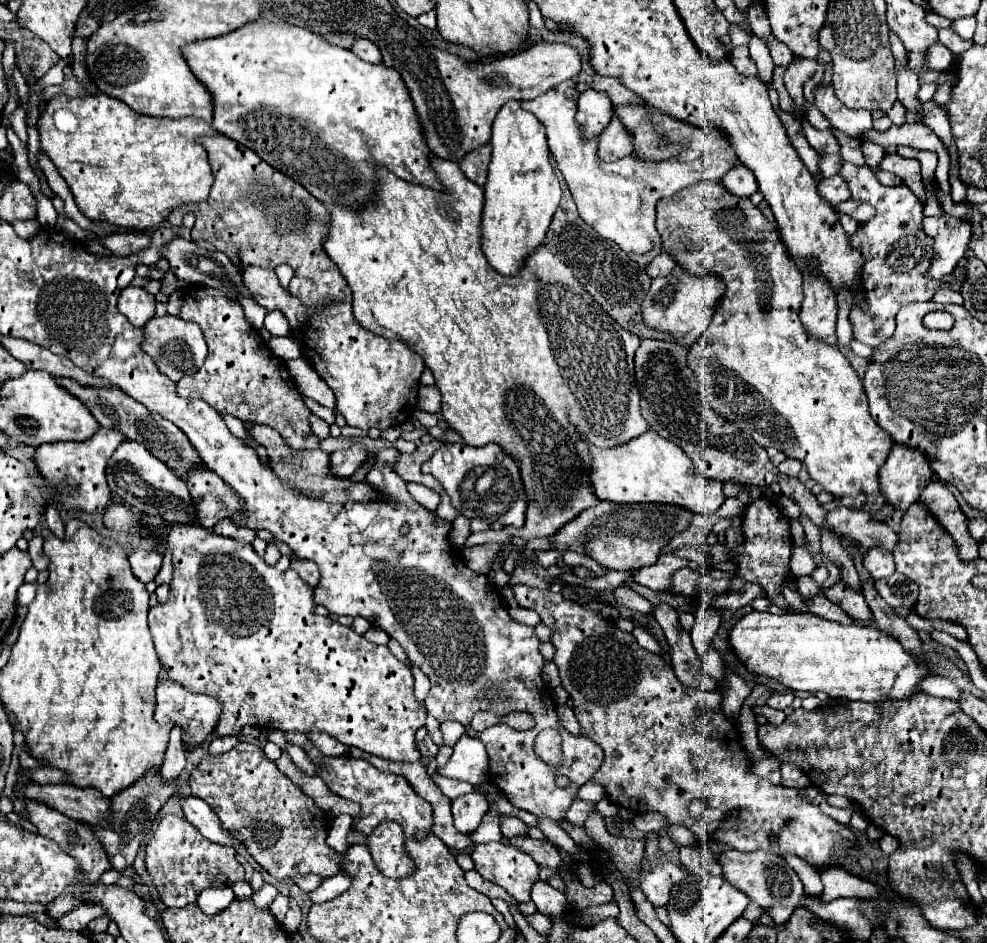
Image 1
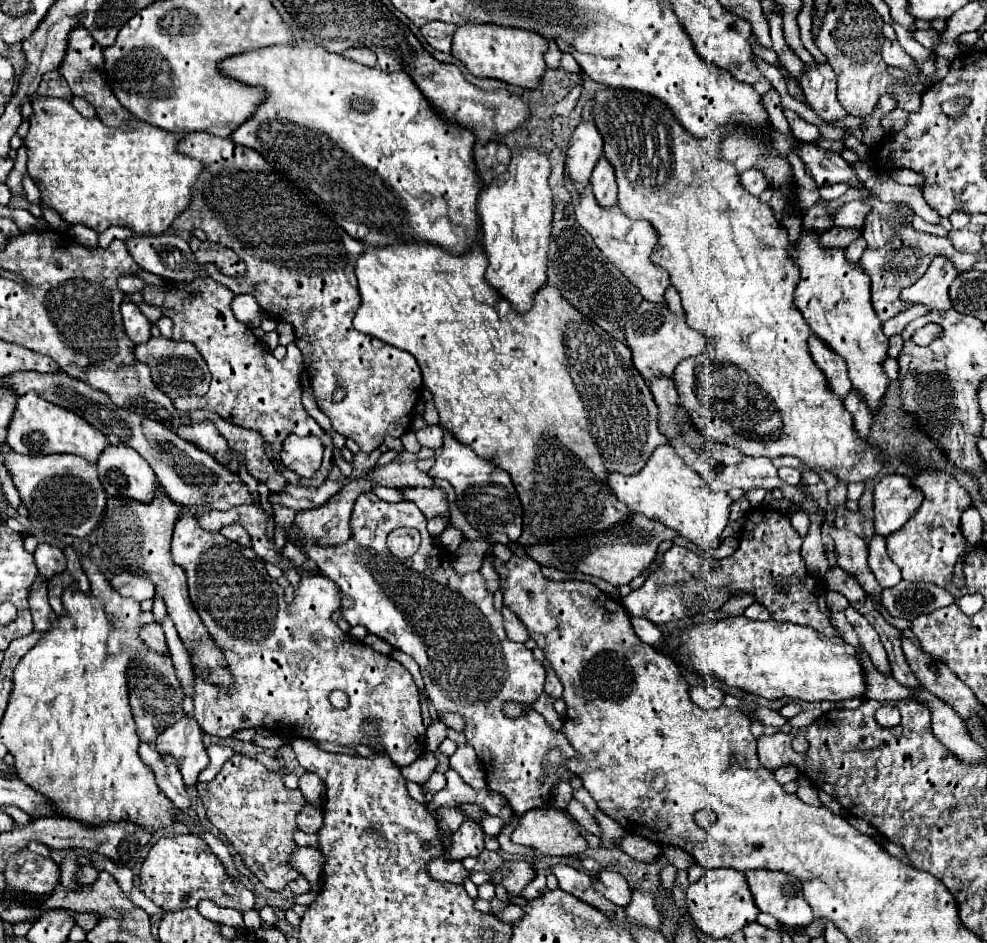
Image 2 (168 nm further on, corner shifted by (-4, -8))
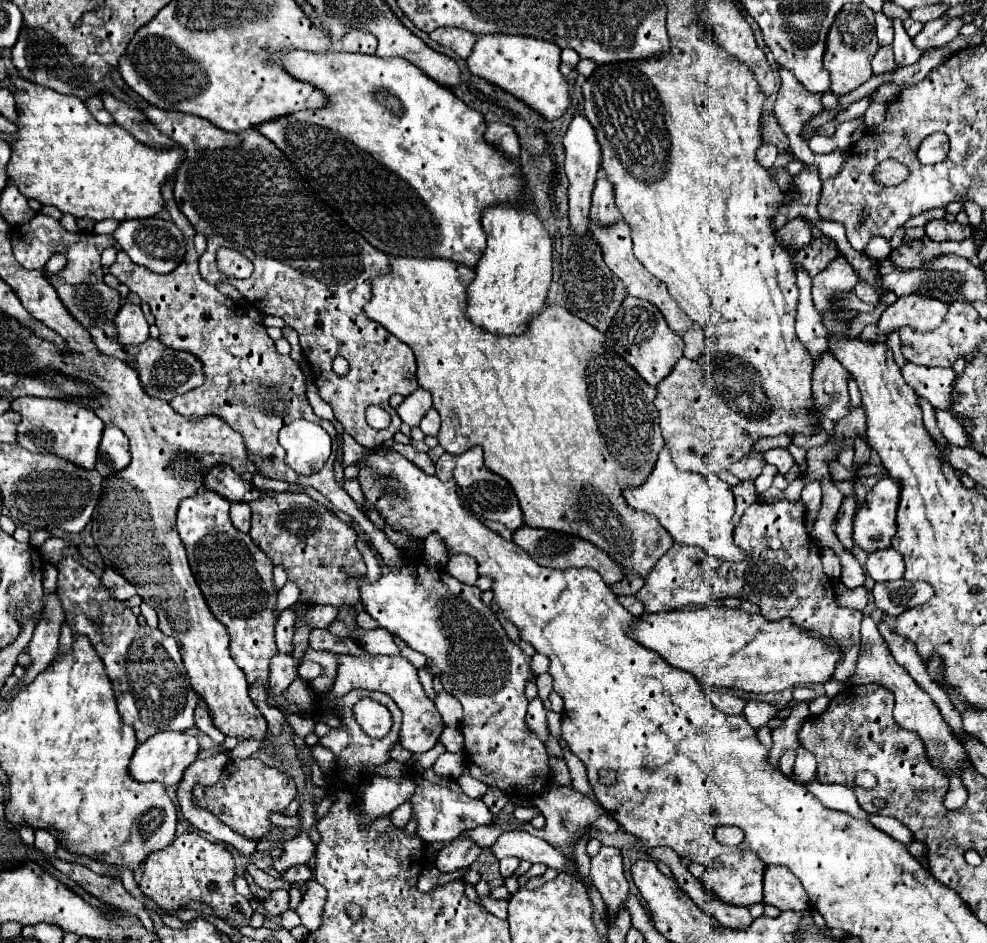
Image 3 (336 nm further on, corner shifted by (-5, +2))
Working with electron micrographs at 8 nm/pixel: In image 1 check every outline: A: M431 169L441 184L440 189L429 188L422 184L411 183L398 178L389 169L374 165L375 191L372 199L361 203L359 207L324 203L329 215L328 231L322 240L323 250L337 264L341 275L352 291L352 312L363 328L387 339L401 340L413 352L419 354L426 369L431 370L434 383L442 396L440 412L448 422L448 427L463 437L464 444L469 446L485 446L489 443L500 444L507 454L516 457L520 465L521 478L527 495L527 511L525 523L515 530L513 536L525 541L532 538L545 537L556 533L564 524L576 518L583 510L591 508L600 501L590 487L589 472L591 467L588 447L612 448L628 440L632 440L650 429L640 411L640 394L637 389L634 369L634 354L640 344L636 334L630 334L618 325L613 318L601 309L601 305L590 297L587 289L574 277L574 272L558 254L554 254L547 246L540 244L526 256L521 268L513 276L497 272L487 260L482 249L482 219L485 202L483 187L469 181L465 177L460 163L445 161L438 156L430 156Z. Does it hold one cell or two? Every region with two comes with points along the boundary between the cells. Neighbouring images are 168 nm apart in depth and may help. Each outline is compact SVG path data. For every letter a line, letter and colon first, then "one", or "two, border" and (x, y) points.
A: one

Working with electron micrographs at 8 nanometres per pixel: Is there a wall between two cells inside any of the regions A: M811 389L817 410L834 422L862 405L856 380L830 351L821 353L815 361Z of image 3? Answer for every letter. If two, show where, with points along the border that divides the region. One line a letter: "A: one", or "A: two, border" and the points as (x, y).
A: two, border (850, 375), (847, 382), (847, 394), (849, 397), (848, 404), (851, 409)

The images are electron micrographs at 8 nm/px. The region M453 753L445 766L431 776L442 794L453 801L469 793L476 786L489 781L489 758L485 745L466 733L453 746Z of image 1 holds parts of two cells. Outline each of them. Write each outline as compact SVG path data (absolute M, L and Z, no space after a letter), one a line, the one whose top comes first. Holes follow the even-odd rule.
M466 733L453 746L453 753L445 766L438 772L443 776L465 781L467 786L478 787L489 781L489 758L485 745Z
M435 772L430 778L437 785L437 788L441 790L442 794L452 801L454 798L473 790L471 786L467 786L465 781L443 776L440 772Z

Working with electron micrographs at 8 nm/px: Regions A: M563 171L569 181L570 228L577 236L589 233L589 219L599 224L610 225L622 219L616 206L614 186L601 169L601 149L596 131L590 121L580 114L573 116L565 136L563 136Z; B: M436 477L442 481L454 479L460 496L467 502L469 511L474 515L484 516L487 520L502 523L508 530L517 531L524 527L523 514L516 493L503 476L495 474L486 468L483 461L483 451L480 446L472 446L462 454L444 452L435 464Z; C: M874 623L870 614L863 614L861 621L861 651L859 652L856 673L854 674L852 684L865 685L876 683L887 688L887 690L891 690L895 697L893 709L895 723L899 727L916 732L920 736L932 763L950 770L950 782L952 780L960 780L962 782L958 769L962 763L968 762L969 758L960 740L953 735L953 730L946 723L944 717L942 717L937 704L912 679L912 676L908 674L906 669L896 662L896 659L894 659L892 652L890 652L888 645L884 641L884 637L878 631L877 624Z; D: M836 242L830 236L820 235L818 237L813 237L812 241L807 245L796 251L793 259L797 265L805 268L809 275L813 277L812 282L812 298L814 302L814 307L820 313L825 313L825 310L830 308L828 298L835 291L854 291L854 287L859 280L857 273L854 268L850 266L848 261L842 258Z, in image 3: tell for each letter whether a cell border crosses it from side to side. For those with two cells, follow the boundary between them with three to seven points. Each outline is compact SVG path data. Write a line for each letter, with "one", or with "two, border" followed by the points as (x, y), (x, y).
A: two, border (601, 171), (595, 179), (591, 193), (589, 218)
B: one
C: one
D: two, border (841, 258), (834, 259), (813, 277)

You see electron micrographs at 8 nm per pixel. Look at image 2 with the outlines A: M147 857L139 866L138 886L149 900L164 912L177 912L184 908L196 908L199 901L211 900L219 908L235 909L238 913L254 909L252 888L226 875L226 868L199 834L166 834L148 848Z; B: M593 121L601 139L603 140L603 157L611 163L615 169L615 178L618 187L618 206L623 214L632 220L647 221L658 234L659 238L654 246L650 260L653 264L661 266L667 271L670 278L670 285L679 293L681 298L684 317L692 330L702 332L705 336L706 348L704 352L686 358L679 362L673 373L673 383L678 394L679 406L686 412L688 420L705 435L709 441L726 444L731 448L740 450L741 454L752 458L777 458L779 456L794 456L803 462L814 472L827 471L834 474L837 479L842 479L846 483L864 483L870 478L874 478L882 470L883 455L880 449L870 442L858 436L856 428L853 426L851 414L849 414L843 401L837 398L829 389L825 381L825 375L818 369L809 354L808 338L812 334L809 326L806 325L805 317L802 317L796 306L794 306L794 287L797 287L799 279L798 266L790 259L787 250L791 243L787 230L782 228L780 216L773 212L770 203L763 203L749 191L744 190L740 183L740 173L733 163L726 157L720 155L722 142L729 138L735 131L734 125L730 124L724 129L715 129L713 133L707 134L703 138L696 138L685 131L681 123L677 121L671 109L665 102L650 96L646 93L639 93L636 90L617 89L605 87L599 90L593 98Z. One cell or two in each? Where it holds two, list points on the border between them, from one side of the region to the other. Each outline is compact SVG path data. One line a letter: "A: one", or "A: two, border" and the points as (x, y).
A: one
B: one

